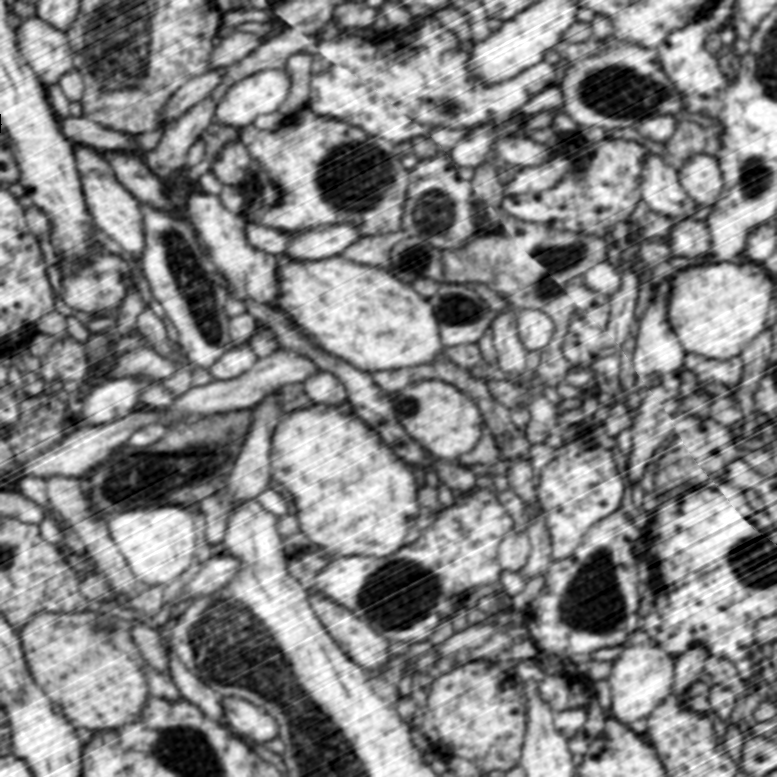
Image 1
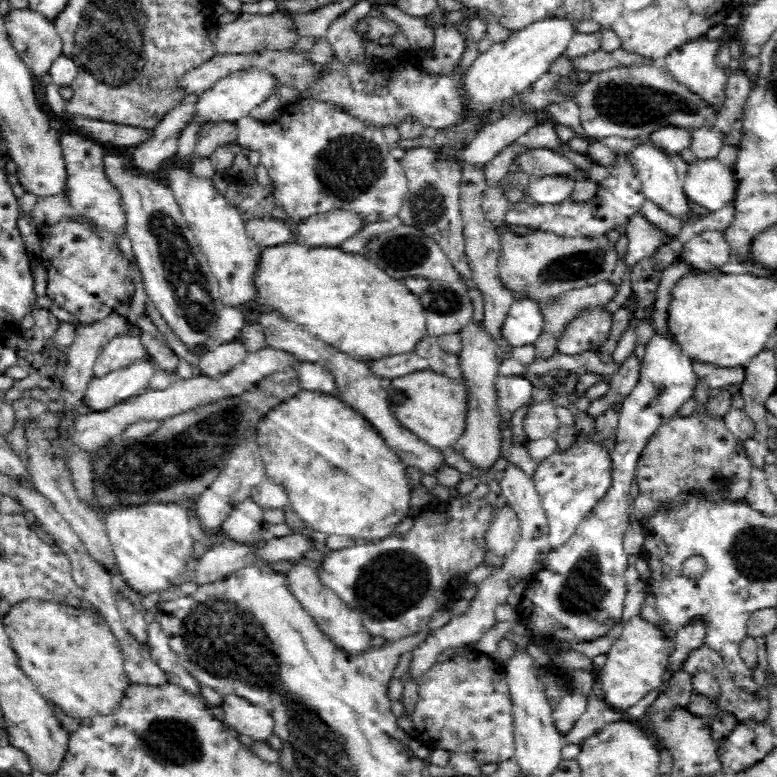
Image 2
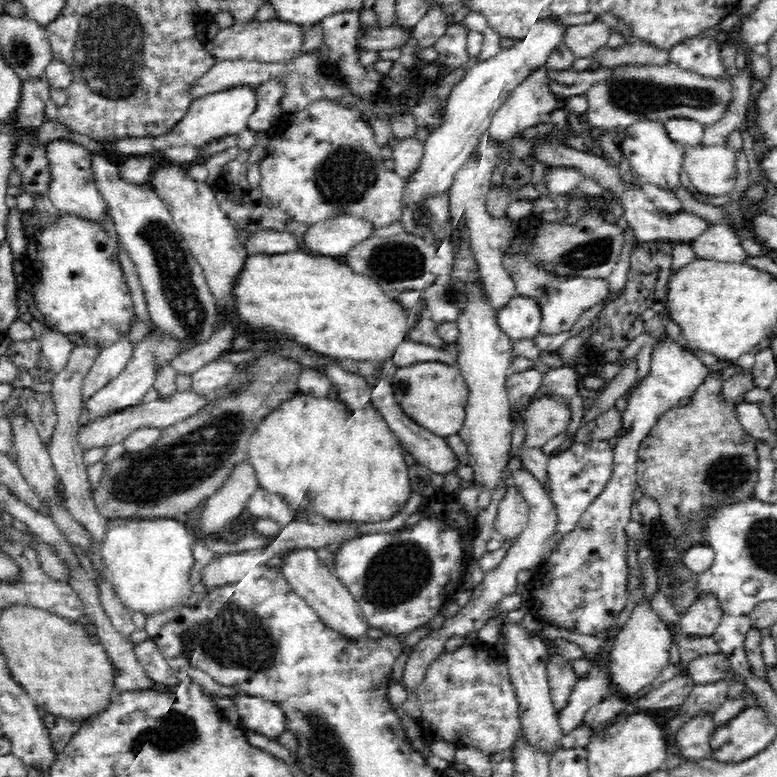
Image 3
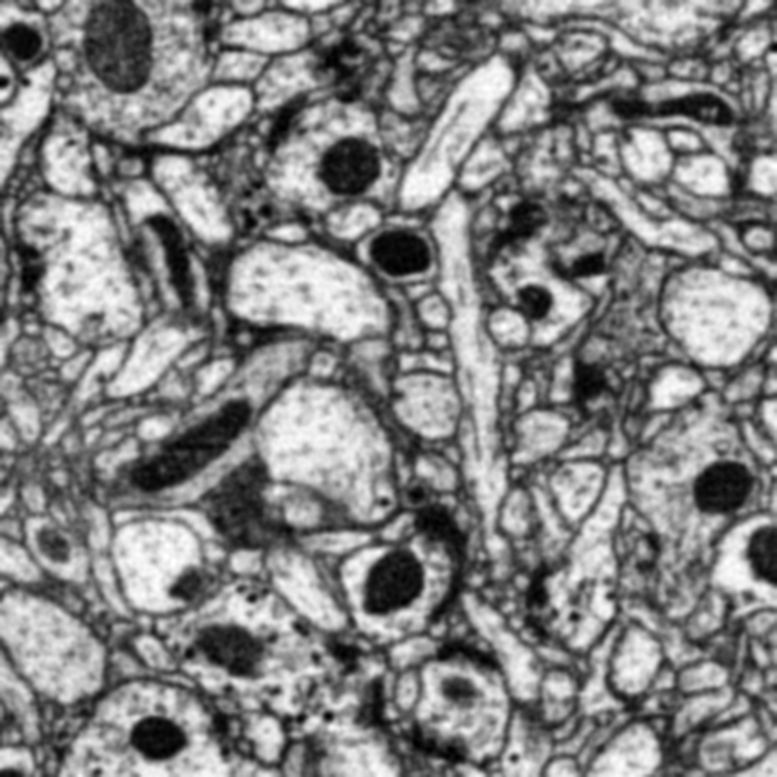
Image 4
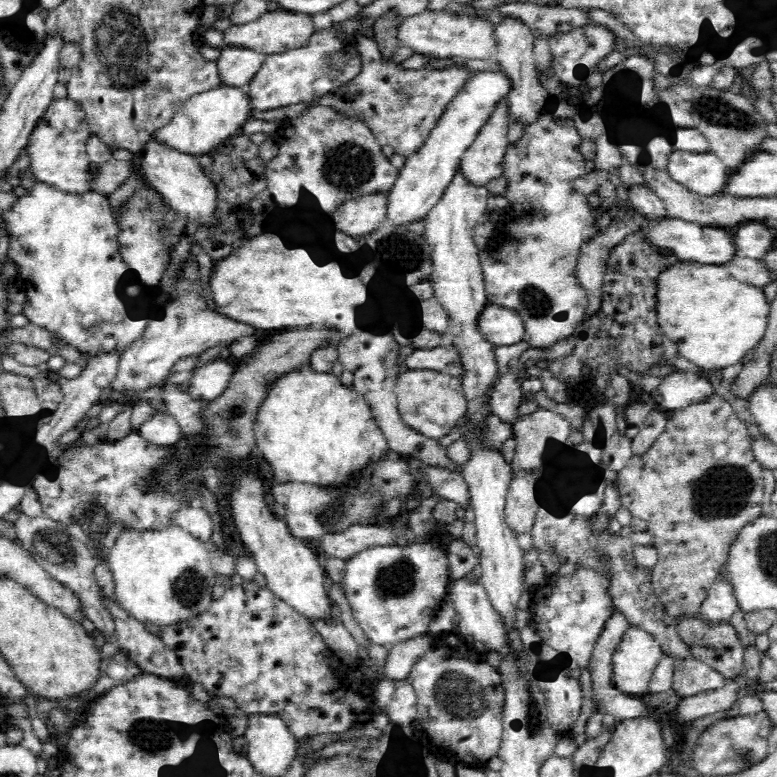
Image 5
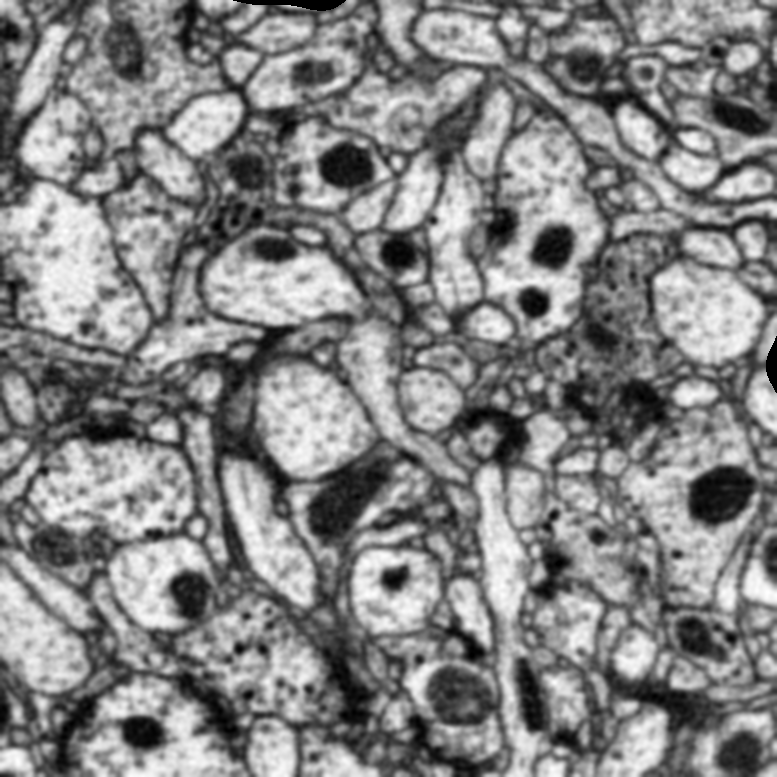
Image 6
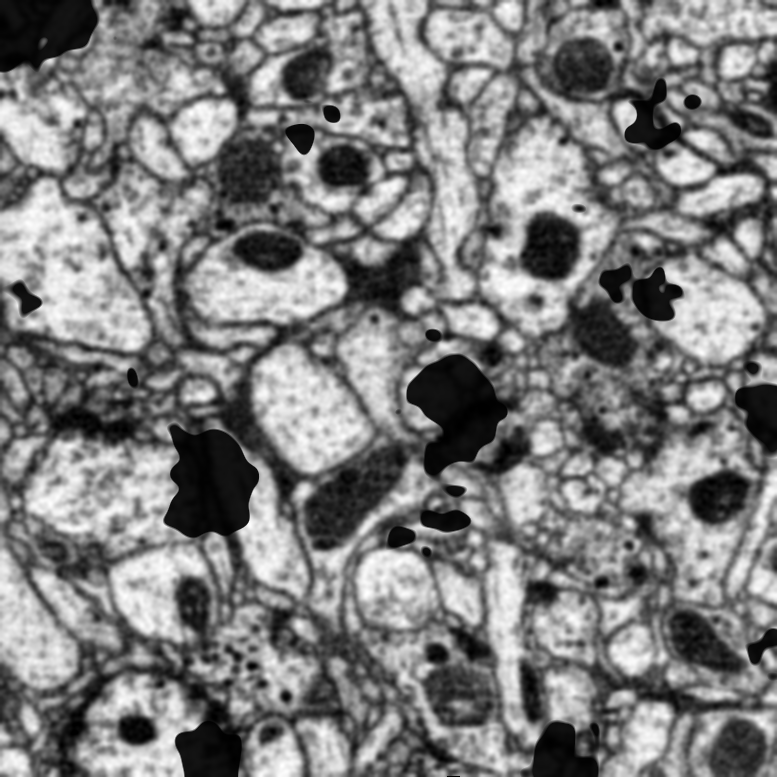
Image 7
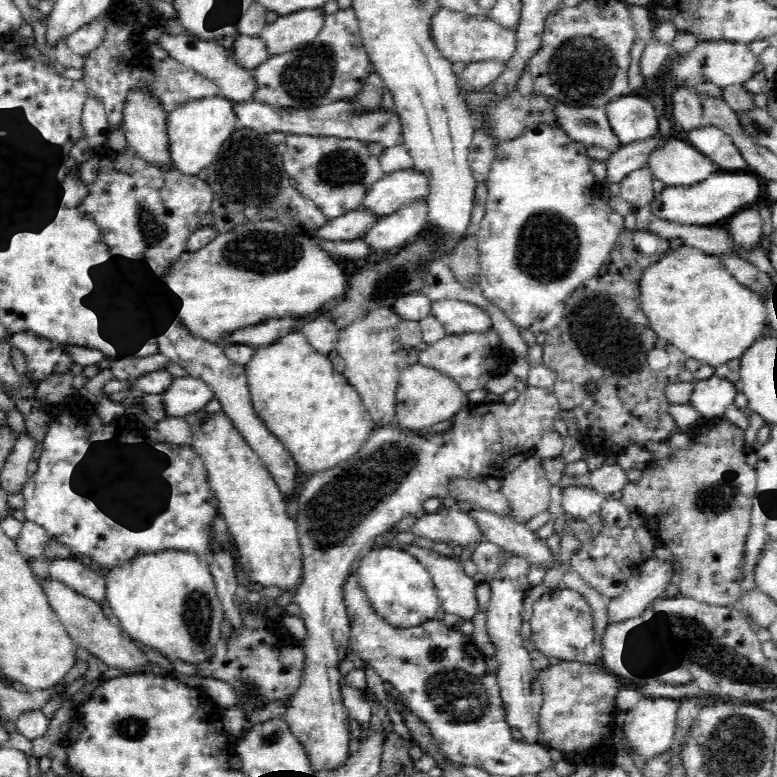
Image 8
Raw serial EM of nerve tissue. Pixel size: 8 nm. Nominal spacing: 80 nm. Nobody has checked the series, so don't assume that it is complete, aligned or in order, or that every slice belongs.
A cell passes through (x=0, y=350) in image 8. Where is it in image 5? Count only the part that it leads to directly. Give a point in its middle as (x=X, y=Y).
(x=22, y=407)

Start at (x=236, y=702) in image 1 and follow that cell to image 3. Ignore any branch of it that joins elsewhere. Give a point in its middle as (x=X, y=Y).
(x=263, y=716)

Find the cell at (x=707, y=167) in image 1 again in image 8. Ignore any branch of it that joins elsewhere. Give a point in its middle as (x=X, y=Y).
(x=676, y=163)

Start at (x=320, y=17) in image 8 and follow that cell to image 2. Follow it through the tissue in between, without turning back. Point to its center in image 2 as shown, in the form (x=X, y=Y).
(x=252, y=32)

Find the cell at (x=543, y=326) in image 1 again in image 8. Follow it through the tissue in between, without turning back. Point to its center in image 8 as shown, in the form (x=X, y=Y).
(x=460, y=318)

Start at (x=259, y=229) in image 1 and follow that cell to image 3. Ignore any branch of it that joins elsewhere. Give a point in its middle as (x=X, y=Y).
(x=263, y=242)

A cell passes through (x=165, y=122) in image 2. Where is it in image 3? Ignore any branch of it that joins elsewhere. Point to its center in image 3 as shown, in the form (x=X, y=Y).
(x=138, y=169)

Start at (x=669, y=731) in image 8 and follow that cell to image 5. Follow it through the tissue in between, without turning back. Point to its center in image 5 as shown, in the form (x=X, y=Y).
(x=637, y=750)

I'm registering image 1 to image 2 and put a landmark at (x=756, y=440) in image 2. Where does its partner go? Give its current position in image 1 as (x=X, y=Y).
(x=748, y=431)

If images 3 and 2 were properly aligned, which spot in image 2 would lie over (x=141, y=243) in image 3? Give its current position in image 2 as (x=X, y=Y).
(x=146, y=234)

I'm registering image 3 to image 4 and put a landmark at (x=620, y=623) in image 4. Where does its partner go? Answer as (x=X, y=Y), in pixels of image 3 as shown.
(x=625, y=613)

